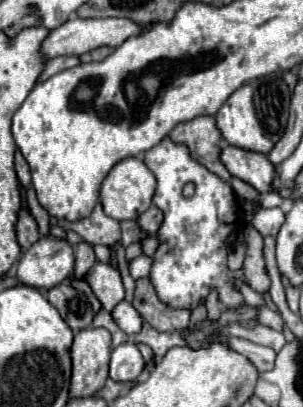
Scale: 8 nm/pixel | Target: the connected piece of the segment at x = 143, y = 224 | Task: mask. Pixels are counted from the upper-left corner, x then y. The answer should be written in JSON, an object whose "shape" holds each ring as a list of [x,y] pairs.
{"shape":[[[150,207],[136,219],[136,223],[140,225],[140,229],[146,235],[154,235],[158,231],[158,227],[160,227],[160,211],[156,211],[156,207]]]}

